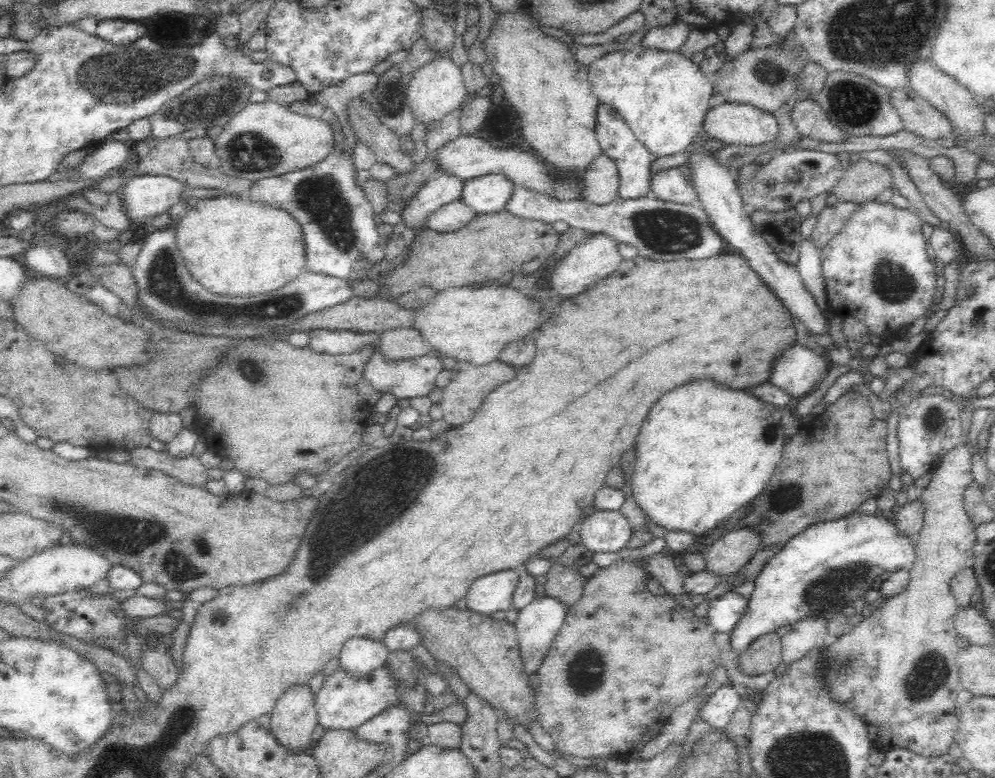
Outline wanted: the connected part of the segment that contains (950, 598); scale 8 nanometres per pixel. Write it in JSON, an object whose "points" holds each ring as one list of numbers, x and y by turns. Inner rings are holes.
{"points":[[966,437,958,441,950,450,944,453,944,456,939,460,934,470,932,470,932,477,926,488,919,491,920,505,923,509,923,522,920,536,918,540,913,544,914,560,912,568,908,571,908,578,906,586,902,589,902,592,887,598,884,600,878,608,873,608,872,614,862,619,862,622,849,627,849,630,836,639,830,641,830,645,825,648,826,657,826,679,829,680,829,688,832,691,833,696,837,700,845,700,849,707,854,708,859,716,862,716,865,723,871,727,869,732,871,742,875,748,886,752,891,748,904,748,919,754,920,756,944,756,949,754,950,747,955,744,955,737,958,735,960,716,958,712,958,704,956,704,956,698,958,691,962,688,960,684,959,668,957,665,957,656,962,649,957,641,958,631,955,627,955,618,957,610,960,608,956,604,955,596,950,588,950,582,954,576,971,564,974,560,977,551,979,551,977,534,975,526,970,521,965,509,963,508,964,502,962,494,966,488,969,487,972,482,972,444]]}

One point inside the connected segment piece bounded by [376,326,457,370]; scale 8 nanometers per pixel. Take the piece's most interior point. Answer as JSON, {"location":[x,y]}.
{"location":[396,344]}

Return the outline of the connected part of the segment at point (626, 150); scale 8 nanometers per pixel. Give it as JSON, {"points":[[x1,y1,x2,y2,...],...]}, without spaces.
{"points":[[600,102,596,124,596,136,600,143,601,152,612,157,618,167,619,187,617,195,623,199,638,199,652,195,652,164,650,151,635,137,622,117,610,106]]}

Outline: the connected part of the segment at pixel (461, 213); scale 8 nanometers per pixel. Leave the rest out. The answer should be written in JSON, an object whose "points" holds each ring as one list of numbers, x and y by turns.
{"points":[[456,200,431,212,425,228,438,233,457,232,465,228,476,216,466,203]]}

